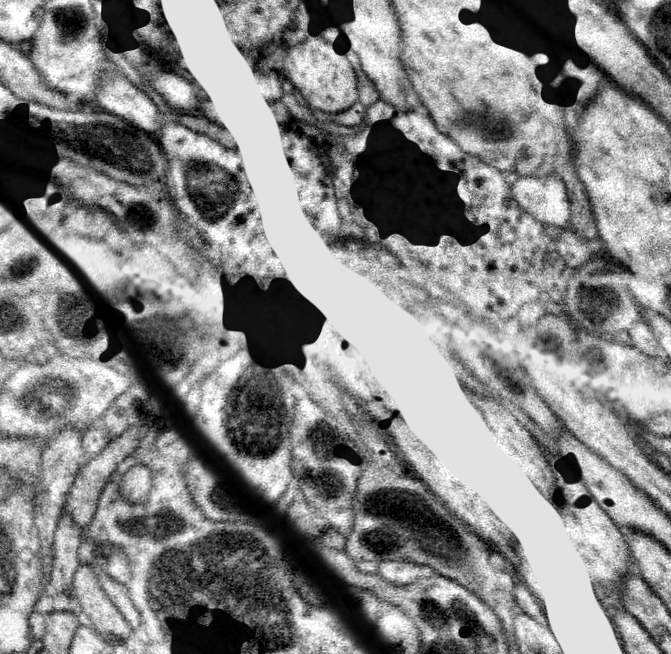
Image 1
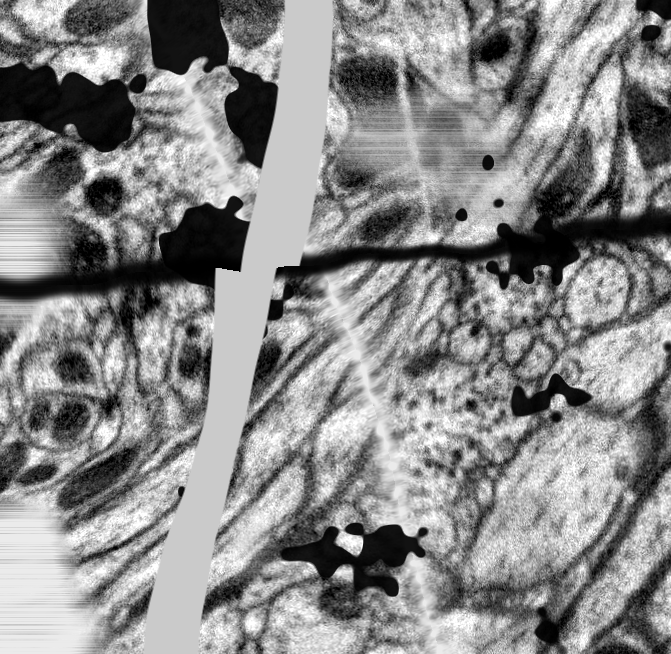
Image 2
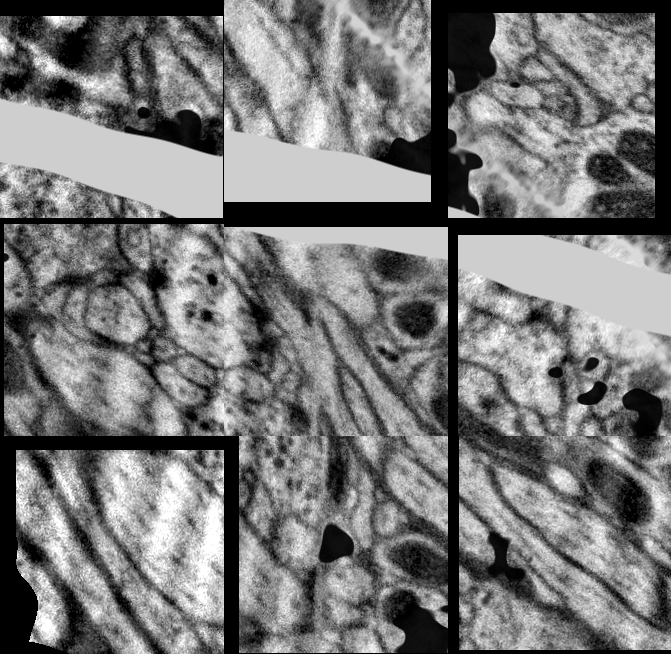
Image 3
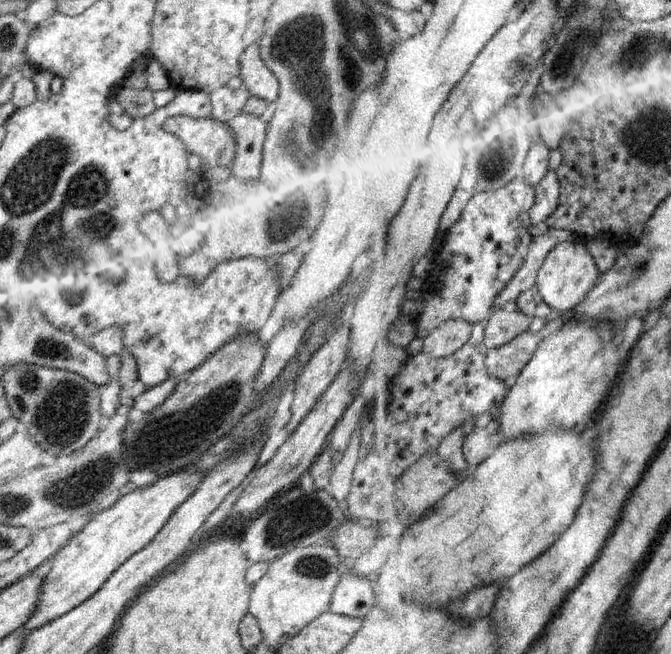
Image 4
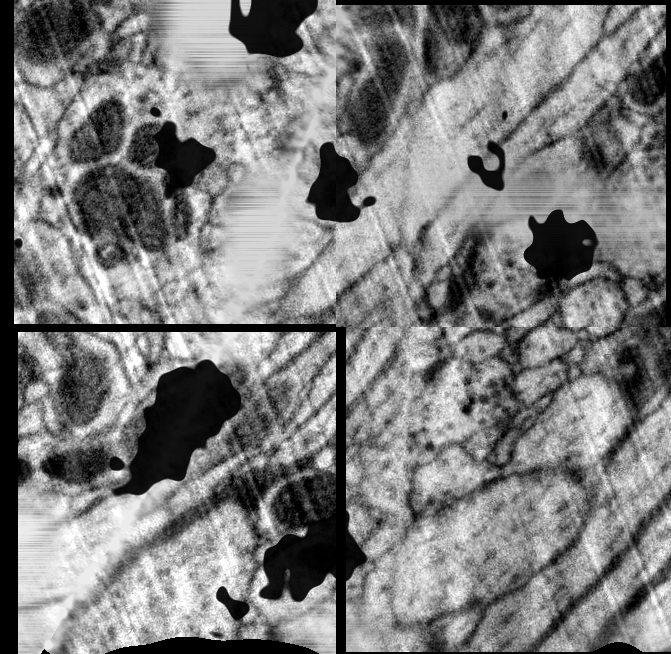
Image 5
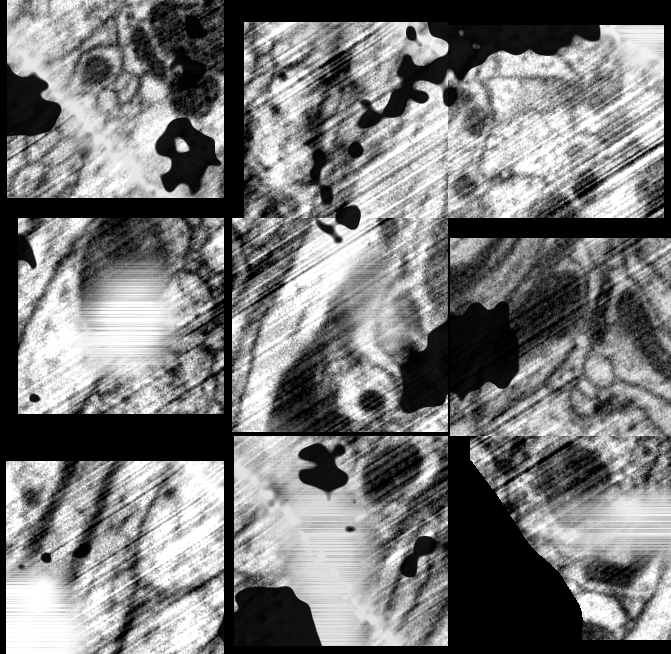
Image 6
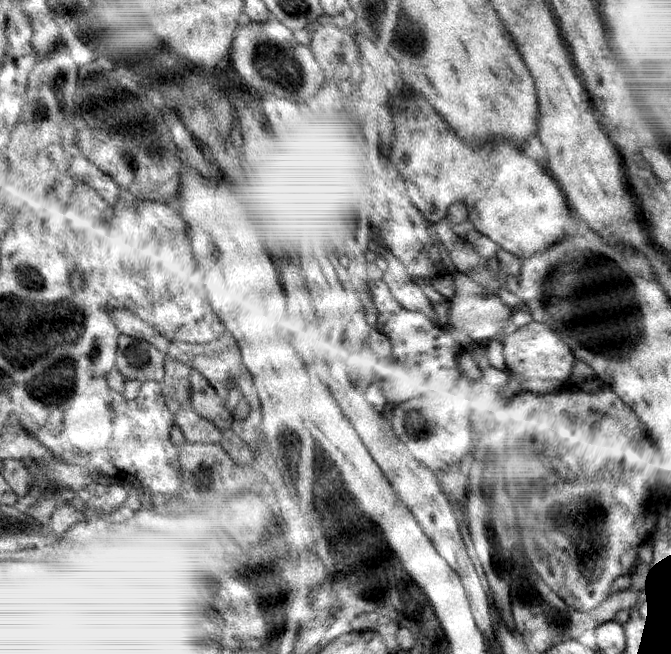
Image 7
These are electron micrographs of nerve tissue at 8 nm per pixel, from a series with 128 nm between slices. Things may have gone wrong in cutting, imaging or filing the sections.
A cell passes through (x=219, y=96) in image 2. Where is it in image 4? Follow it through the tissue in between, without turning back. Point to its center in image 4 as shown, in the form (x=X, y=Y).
(x=226, y=105)

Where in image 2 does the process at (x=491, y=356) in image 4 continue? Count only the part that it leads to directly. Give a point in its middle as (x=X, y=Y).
(x=539, y=363)

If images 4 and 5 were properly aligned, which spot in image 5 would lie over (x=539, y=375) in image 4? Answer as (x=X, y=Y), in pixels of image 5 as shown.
(x=573, y=395)

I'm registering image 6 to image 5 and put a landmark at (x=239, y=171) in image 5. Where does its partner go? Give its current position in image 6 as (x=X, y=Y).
(x=100, y=104)

